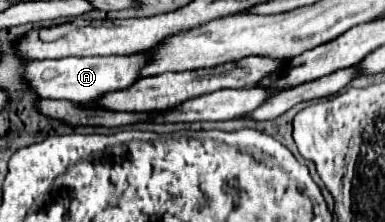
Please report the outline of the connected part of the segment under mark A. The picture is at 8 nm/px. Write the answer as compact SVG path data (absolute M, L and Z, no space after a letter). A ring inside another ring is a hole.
M139 53L127 57L65 57L55 61L31 61L23 67L23 81L27 83L29 91L37 95L37 99L65 99L73 103L85 103L135 83L143 63L145 57Z

